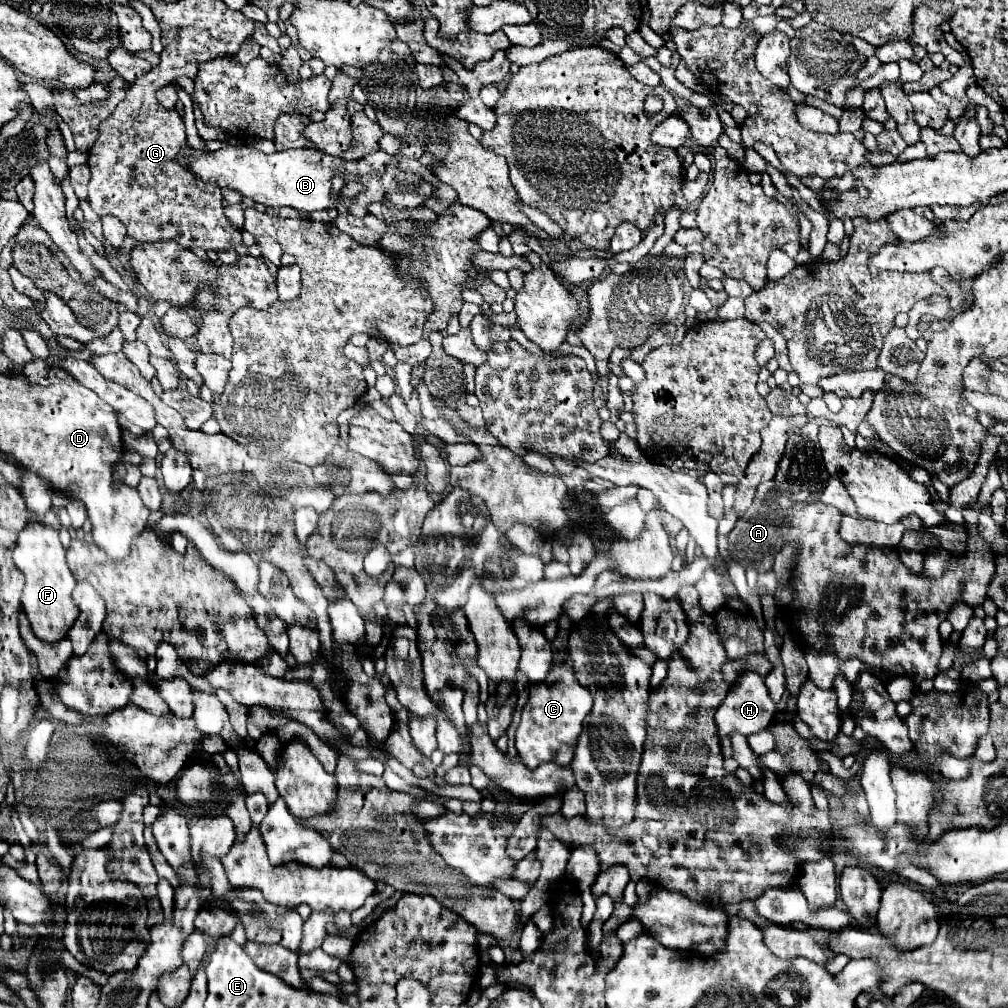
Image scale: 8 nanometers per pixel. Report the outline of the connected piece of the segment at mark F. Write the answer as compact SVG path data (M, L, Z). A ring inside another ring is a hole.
M29 523L17 539L13 561L25 575L25 589L21 597L23 613L27 615L33 633L45 643L61 641L77 619L77 605L71 599L75 589L75 577L65 563L65 549L59 541L57 529L43 523Z

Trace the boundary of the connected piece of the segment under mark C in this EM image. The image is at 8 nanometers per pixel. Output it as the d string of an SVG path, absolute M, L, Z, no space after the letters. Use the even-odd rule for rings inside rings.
M539 683L531 687L529 701L521 711L521 721L517 725L515 747L519 747L519 757L529 769L535 769L543 761L553 761L561 767L569 767L573 761L573 745L583 731L583 719L591 711L593 695L589 689L579 683L571 683L567 687L555 683Z

